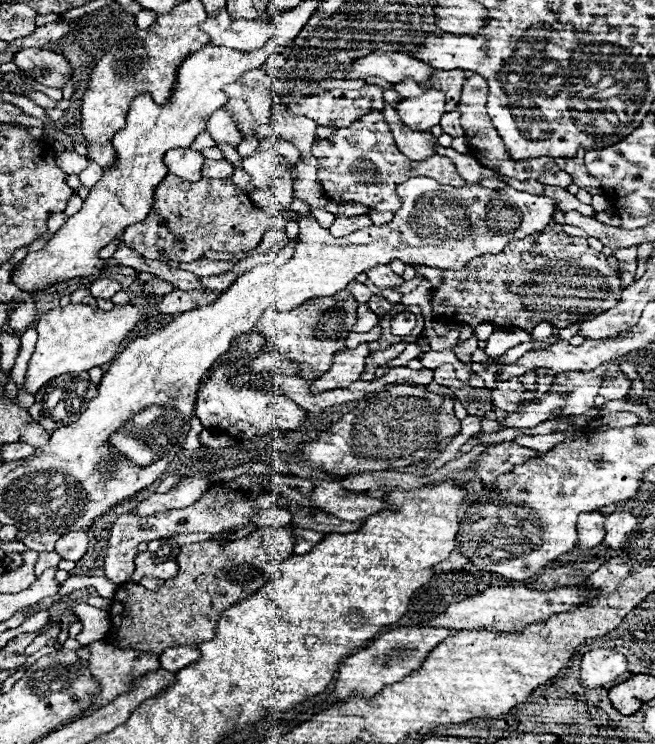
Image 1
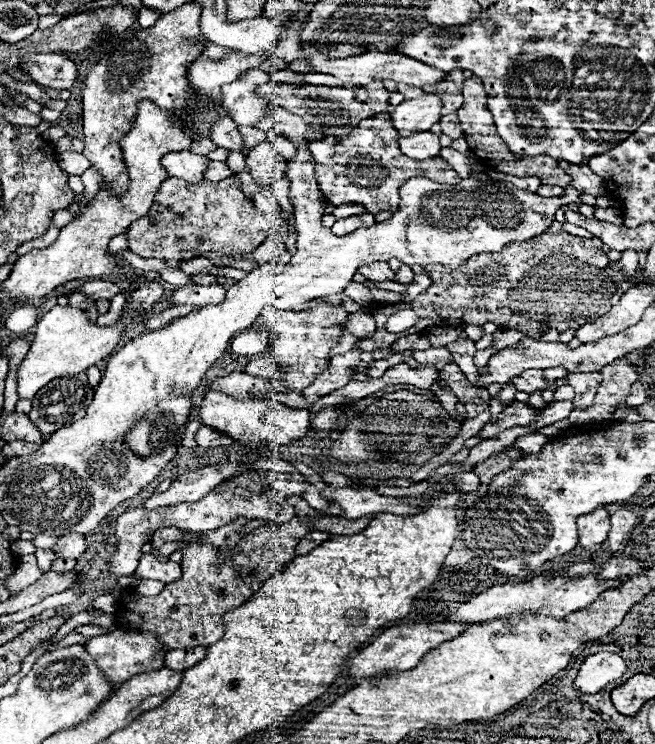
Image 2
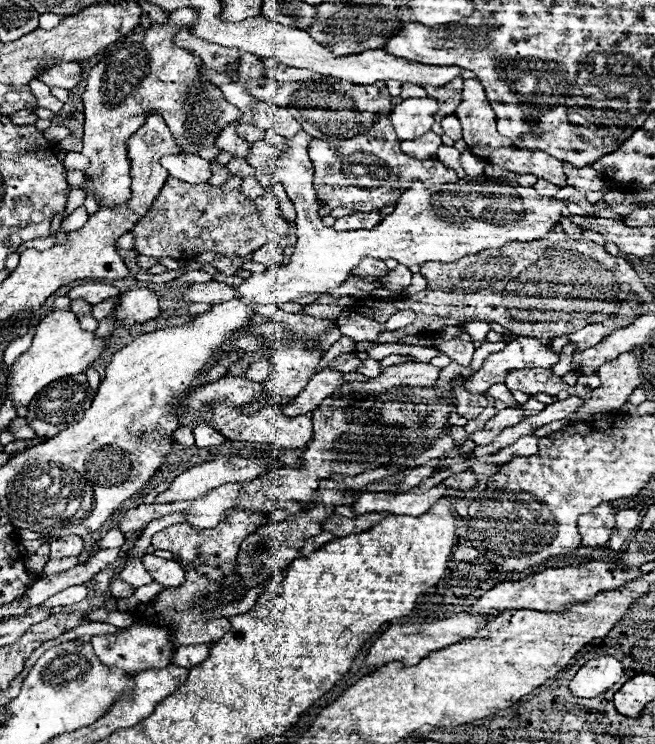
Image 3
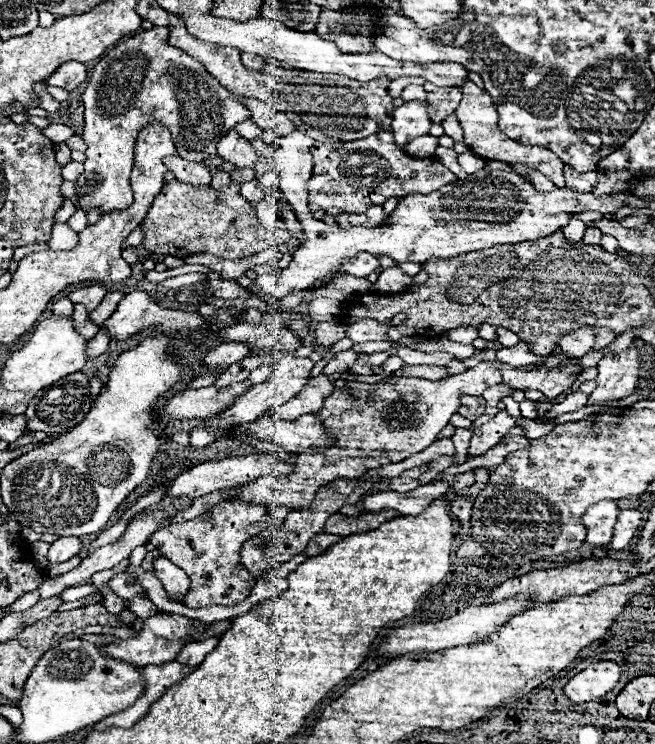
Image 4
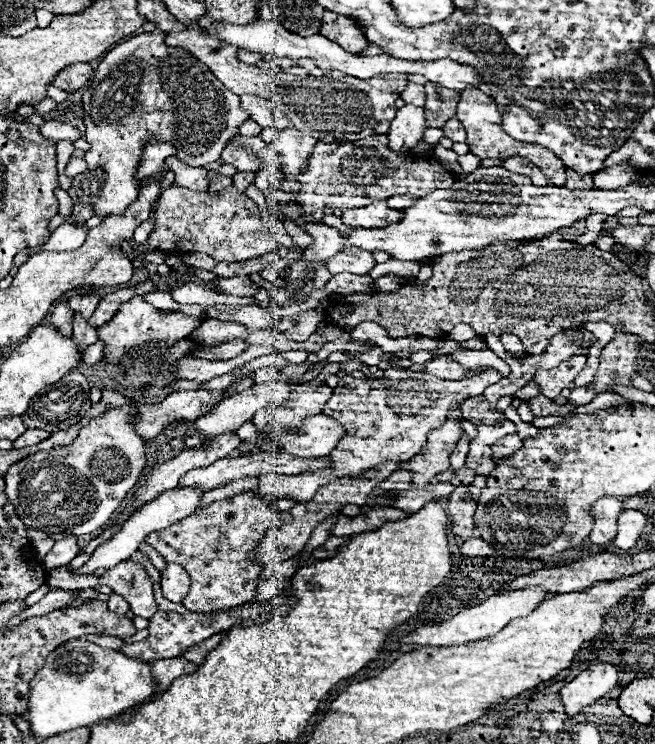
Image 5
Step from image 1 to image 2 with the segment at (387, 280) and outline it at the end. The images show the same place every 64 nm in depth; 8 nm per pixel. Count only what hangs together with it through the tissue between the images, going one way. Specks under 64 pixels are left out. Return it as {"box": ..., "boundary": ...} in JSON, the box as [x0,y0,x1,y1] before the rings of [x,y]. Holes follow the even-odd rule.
{"box":[358,262,396,282],"boundary":[[[372,262],[368,266],[360,266],[358,272],[364,274],[370,282],[386,282],[386,280],[394,280],[396,276],[396,272],[392,272],[386,262]]]}

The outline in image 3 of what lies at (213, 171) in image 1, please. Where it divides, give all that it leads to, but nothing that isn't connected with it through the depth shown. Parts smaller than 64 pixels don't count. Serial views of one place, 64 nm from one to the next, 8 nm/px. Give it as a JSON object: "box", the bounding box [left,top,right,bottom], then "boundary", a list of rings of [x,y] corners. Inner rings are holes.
{"box":[208,162,230,186],"boundary":[[[212,162],[210,166],[212,166],[212,176],[210,176],[208,182],[210,182],[212,186],[220,186],[222,182],[226,182],[226,180],[230,178],[230,172],[228,172],[226,166],[222,166],[222,164],[218,164],[218,162]]]}

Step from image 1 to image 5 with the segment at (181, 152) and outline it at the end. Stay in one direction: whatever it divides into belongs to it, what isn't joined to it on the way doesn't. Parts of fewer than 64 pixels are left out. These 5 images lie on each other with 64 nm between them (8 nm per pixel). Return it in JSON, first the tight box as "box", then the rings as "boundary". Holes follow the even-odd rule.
{"box":[166,156,208,190],"boundary":[[[168,156],[166,158],[166,166],[168,170],[174,172],[174,184],[190,188],[190,190],[208,190],[208,170],[206,168],[194,168],[184,164],[180,158],[176,156]]]}

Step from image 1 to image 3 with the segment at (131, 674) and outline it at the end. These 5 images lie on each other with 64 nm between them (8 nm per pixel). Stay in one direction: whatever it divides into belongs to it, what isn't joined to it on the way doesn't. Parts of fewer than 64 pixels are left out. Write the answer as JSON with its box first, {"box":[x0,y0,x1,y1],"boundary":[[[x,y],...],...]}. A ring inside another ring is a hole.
{"box":[90,622,174,674],"boundary":[[[146,622],[132,624],[130,628],[116,632],[116,634],[94,636],[90,640],[90,644],[104,666],[120,668],[120,670],[130,672],[130,674],[144,672],[150,668],[164,668],[170,664],[170,656],[174,652],[174,646],[170,644],[170,634],[164,628],[158,628],[154,624],[146,624]]]}

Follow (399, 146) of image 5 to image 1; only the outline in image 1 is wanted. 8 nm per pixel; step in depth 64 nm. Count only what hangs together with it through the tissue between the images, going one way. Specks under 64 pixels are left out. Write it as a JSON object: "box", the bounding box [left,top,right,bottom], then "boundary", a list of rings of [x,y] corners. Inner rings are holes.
{"box":[396,90,446,130],"boundary":[[[424,90],[422,96],[404,98],[398,102],[396,112],[400,120],[412,130],[430,130],[442,118],[446,98],[442,90]]]}

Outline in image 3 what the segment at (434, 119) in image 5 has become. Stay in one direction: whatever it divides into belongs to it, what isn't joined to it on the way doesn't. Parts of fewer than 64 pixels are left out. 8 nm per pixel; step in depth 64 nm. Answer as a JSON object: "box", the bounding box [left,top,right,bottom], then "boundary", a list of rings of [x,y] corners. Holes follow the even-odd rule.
{"box":[426,78,462,121],"boundary":[[[454,78],[448,86],[426,88],[428,96],[436,98],[439,103],[439,109],[435,114],[436,121],[440,121],[441,118],[447,115],[451,115],[455,112],[458,102],[460,102],[460,92],[462,92],[462,78]]]}

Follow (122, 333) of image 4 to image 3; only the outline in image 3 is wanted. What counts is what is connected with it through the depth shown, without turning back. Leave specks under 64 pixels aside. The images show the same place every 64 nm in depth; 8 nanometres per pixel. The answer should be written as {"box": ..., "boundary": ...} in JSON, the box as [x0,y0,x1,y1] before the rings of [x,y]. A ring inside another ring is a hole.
{"box":[116,288,160,326],"boundary":[[[136,288],[122,296],[120,308],[116,312],[116,326],[134,326],[138,322],[148,322],[160,316],[158,294],[152,288]]]}

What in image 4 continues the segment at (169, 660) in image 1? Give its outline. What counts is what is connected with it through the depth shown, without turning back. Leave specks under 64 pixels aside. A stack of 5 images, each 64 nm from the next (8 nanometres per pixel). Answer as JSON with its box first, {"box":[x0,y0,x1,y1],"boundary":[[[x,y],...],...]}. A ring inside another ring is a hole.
{"box":[176,638,218,666],"boundary":[[[208,638],[202,642],[190,642],[180,650],[176,660],[186,664],[186,666],[198,666],[204,662],[206,654],[210,654],[216,648],[216,644],[218,644],[218,638]]]}

